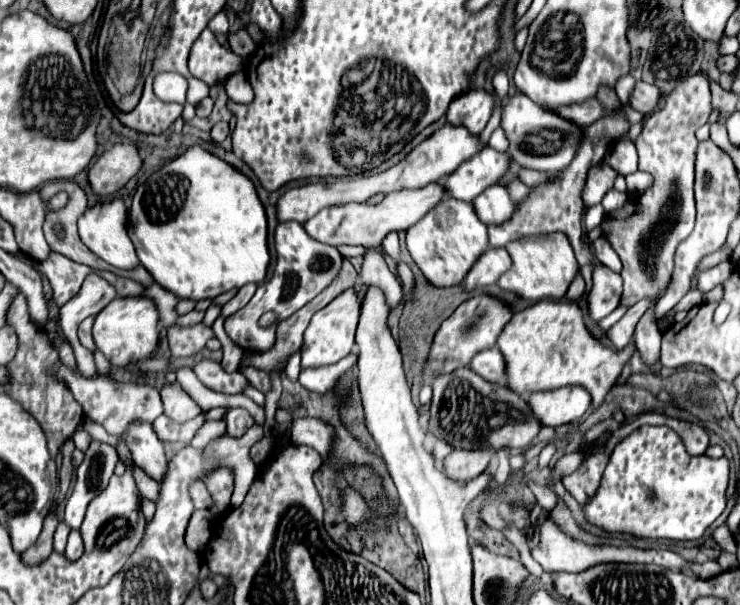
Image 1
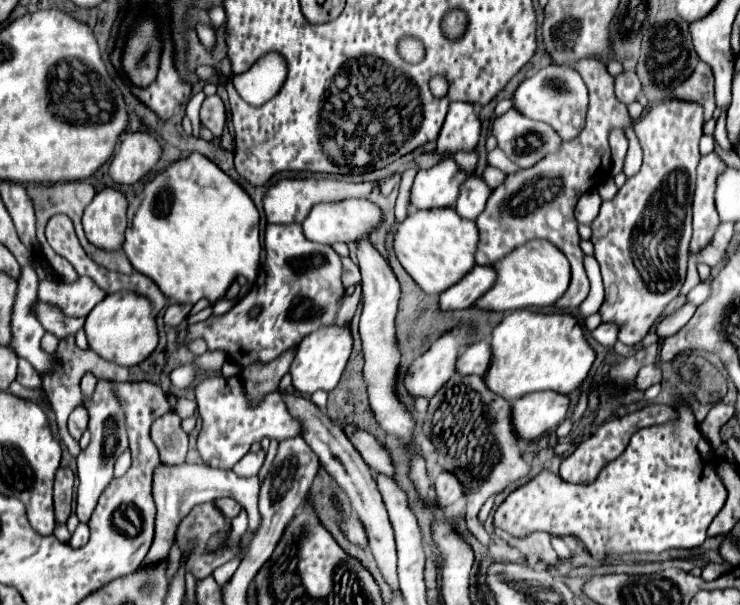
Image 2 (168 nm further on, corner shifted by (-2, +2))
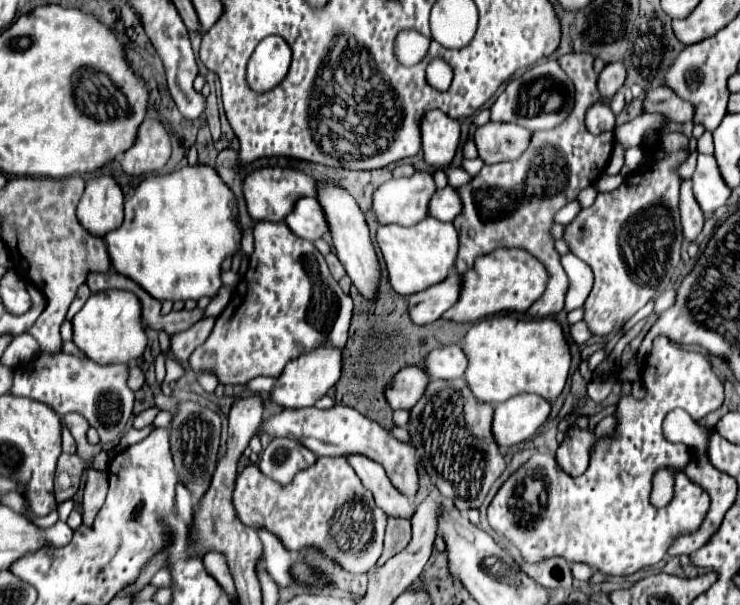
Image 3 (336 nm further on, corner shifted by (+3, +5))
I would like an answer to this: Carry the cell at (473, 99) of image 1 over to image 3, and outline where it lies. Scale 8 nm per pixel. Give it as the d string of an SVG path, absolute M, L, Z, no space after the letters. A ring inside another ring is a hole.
M429 111L421 123L423 161L435 169L447 169L457 153L461 139L459 121L439 111Z

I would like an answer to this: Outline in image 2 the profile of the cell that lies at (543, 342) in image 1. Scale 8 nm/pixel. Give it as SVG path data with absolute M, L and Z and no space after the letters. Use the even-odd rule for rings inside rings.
M512 312L492 330L490 350L492 360L484 374L484 382L490 392L508 402L540 390L570 394L588 376L594 362L594 350L586 342L578 320L570 314Z

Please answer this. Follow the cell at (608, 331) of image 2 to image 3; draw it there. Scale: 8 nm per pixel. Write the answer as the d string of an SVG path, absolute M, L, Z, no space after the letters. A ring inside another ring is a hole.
M579 321L579 323L571 325L571 337L573 337L573 341L575 341L575 343L585 345L585 343L593 337L593 333L591 333L591 329L587 327L587 323L585 323L585 321Z

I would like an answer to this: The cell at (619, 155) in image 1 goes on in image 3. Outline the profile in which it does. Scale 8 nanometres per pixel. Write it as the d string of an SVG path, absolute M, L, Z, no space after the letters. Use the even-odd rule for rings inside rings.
M595 103L587 111L585 125L587 125L589 133L593 133L593 135L599 135L599 133L605 133L605 131L613 131L615 129L615 115L611 113L609 105Z

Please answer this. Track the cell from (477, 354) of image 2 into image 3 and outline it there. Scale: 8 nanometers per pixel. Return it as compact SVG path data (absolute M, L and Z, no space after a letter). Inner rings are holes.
M449 345L429 353L423 367L433 379L459 379L467 369L467 355L459 345Z

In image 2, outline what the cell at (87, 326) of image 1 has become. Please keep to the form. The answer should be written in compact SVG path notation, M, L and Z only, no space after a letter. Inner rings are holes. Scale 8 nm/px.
M36 300L32 304L32 312L40 320L40 324L58 338L72 336L84 326L84 318L68 318L60 310L52 310L52 304L48 304L48 302Z

